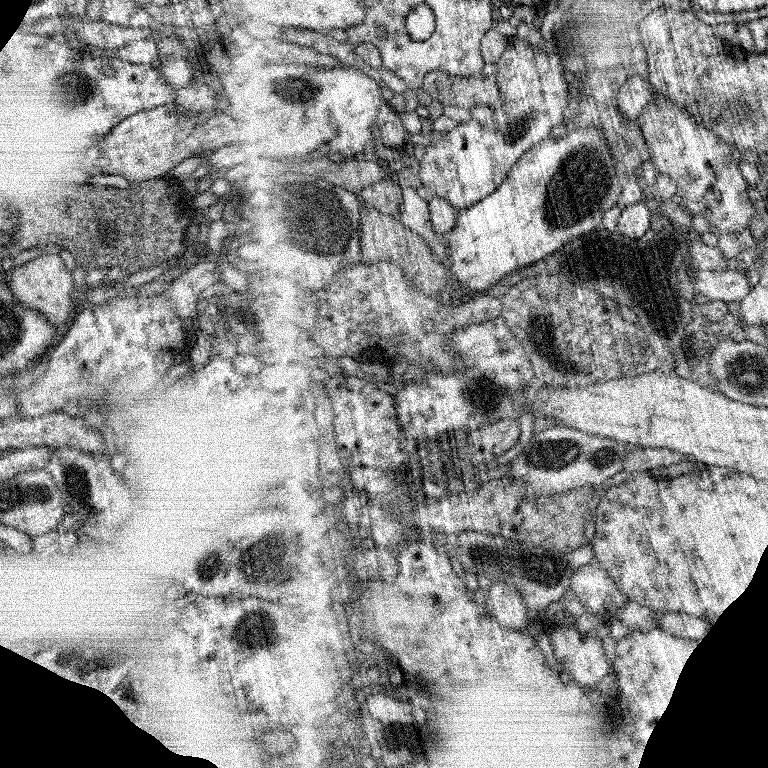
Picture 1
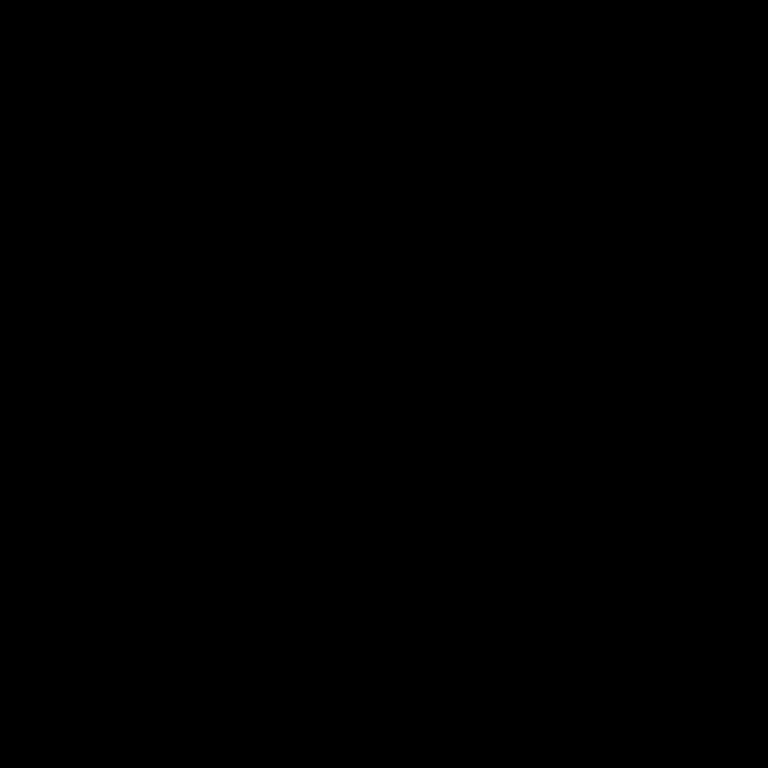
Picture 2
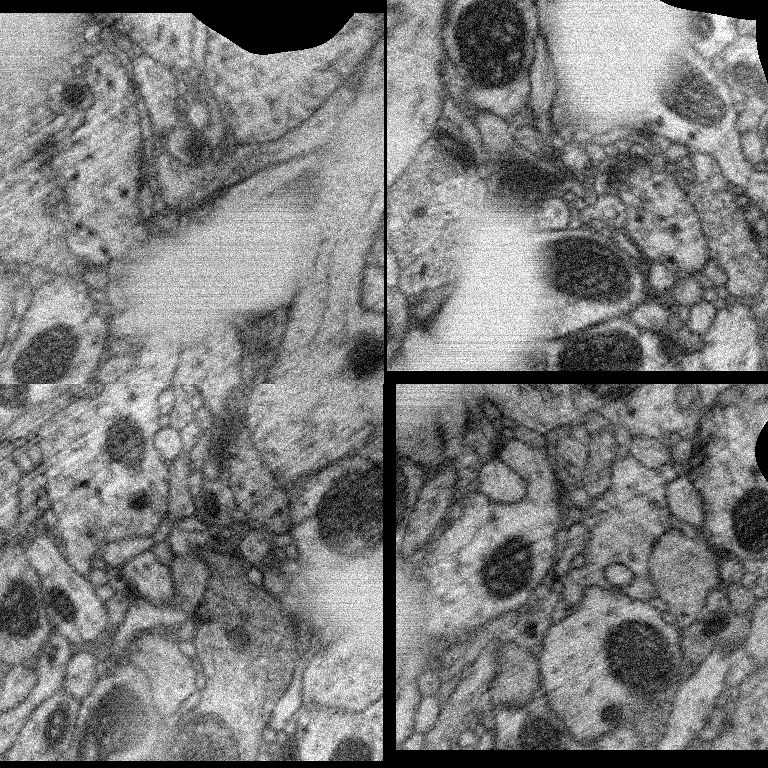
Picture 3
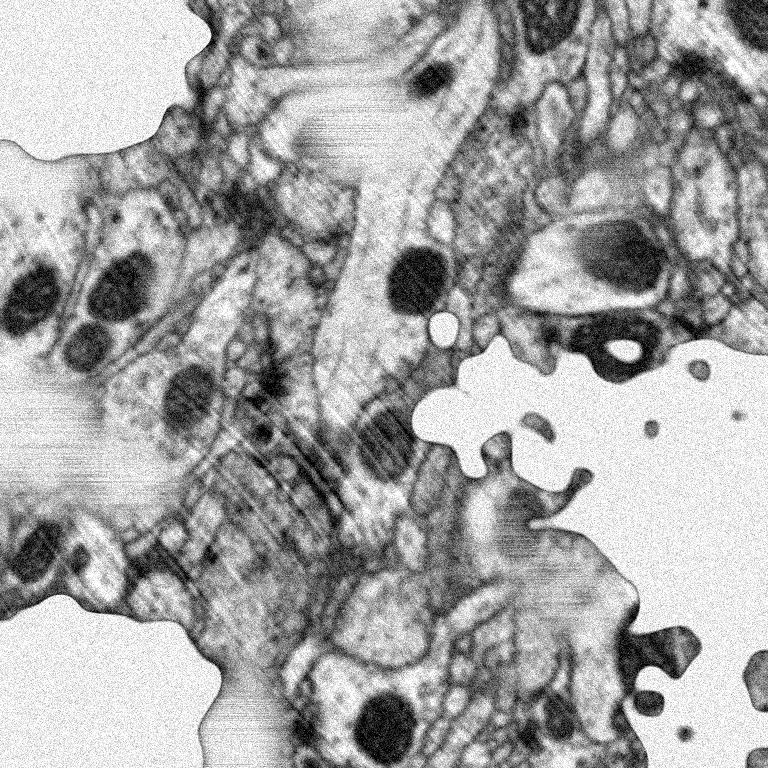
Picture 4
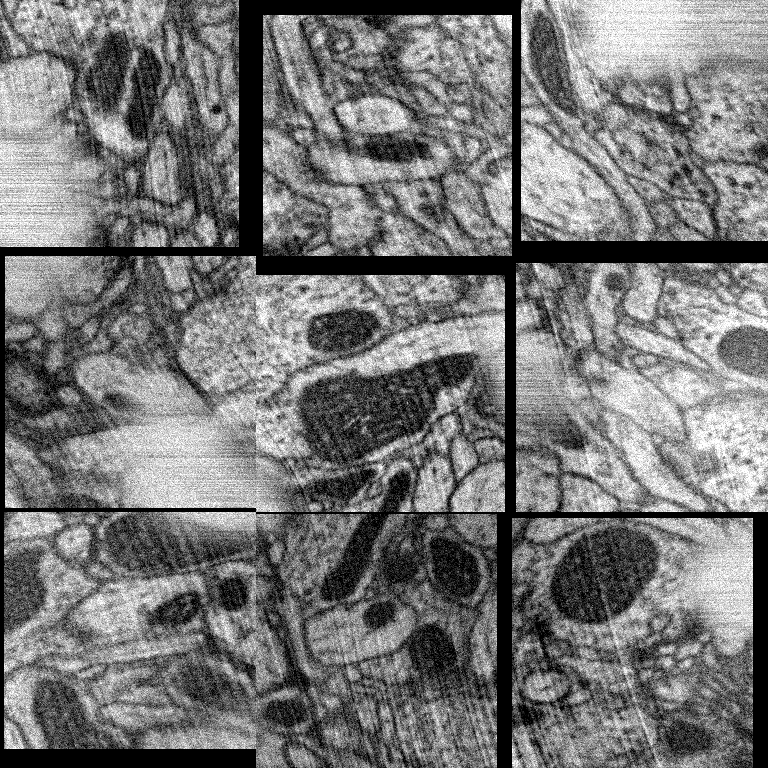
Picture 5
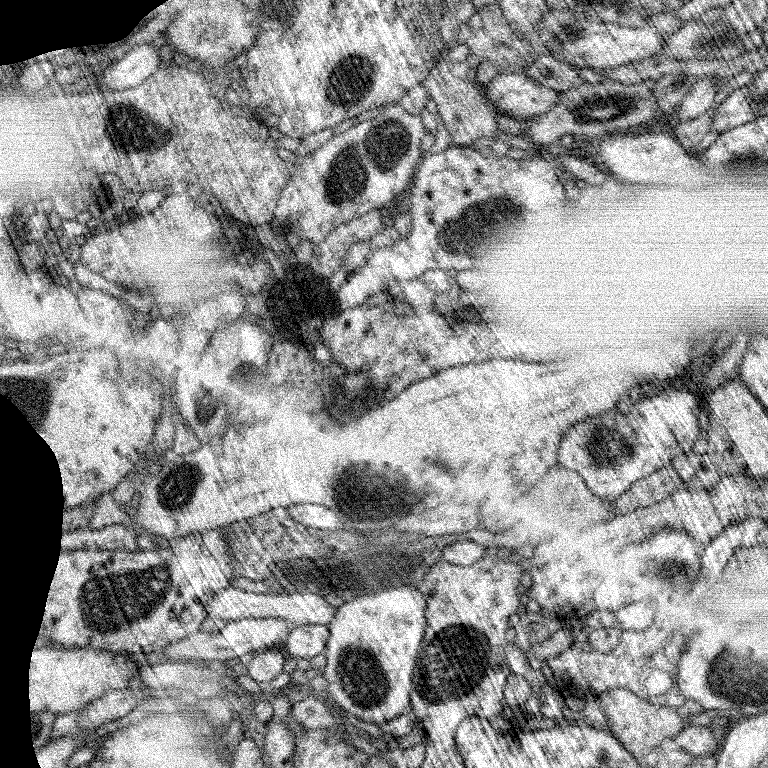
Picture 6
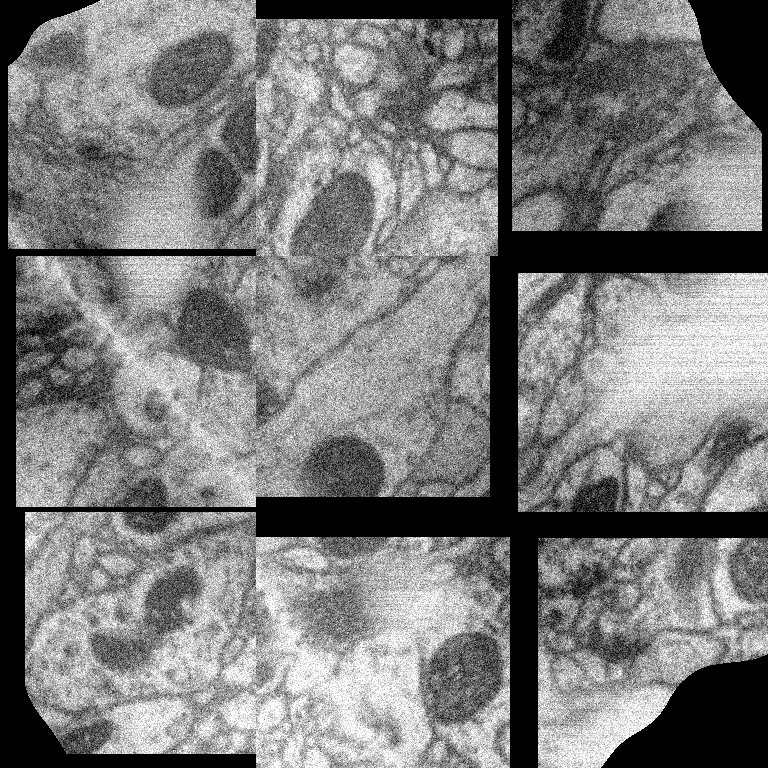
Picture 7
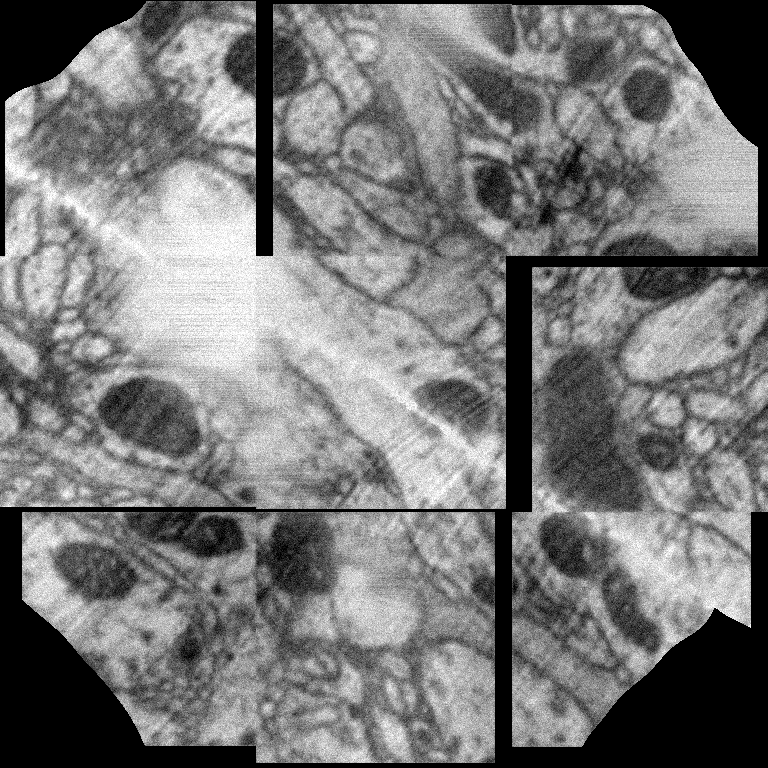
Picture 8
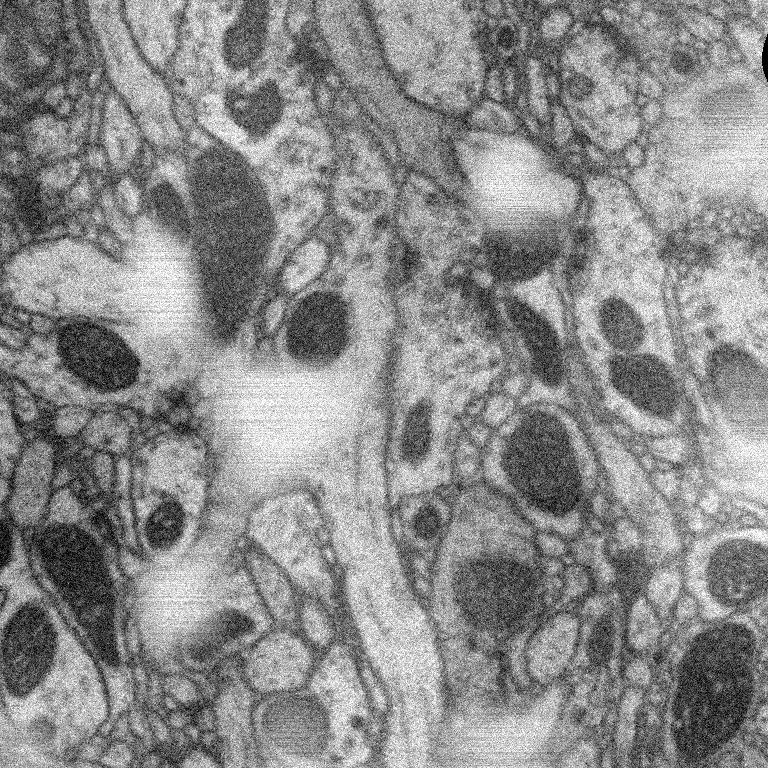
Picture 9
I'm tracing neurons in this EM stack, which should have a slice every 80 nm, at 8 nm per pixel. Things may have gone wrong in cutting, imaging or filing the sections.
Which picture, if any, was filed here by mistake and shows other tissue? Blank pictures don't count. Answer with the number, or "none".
5

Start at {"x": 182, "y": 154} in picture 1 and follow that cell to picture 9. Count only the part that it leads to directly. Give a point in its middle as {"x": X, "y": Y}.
{"x": 276, "y": 664}

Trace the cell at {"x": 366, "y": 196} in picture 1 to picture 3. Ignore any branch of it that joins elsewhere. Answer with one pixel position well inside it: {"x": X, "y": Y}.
{"x": 454, "y": 411}

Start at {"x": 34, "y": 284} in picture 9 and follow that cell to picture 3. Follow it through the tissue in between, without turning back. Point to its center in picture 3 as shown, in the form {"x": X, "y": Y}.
{"x": 551, "y": 279}

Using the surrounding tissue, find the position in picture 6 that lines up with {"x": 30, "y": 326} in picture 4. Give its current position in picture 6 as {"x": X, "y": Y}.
{"x": 361, "y": 86}

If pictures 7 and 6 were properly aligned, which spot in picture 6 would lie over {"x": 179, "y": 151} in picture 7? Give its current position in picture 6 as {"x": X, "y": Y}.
{"x": 325, "y": 142}

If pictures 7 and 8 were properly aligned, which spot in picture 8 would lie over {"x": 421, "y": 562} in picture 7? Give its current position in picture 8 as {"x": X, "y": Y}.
{"x": 539, "y": 356}

